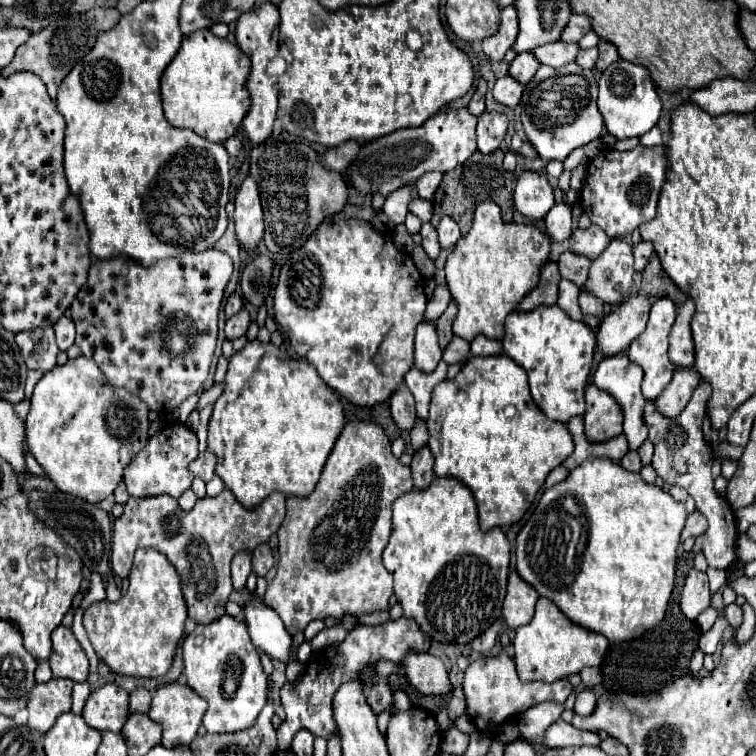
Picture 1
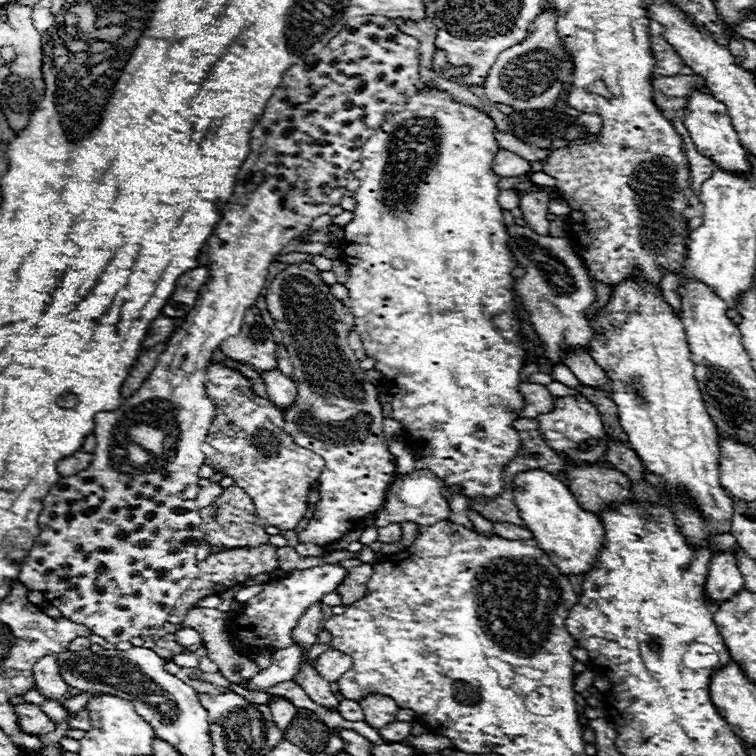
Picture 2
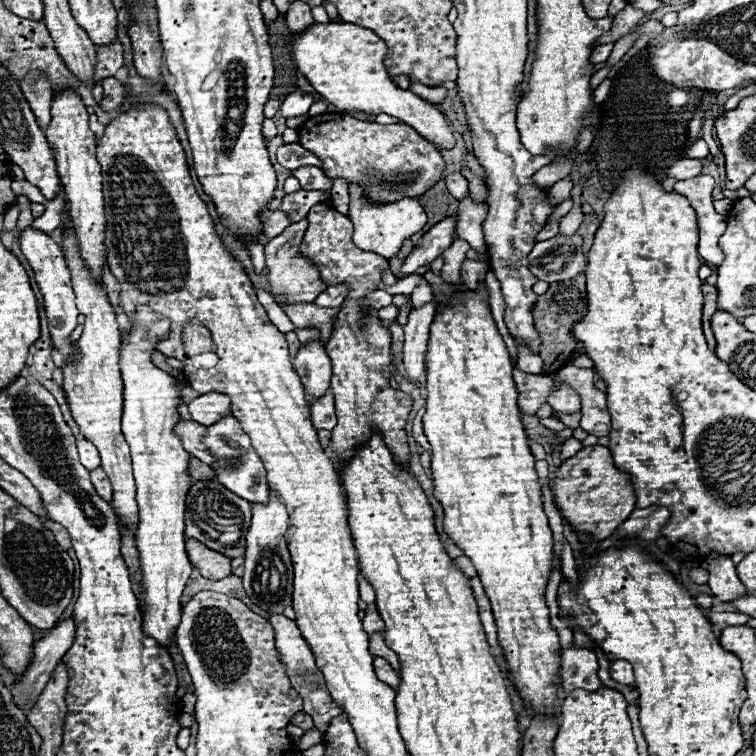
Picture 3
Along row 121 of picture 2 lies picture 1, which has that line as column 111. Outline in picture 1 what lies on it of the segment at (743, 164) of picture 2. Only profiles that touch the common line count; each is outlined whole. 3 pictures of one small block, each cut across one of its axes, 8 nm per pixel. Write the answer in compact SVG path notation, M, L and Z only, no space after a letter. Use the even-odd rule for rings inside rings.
M114 684L96 688L82 710L82 718L88 726L110 732L120 732L128 714L128 692Z

